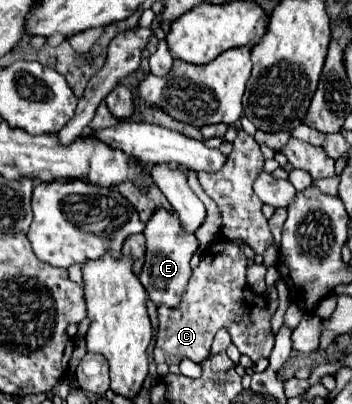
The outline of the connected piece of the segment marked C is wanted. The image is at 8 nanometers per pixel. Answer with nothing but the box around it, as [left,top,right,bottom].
[153,238,275,364]

